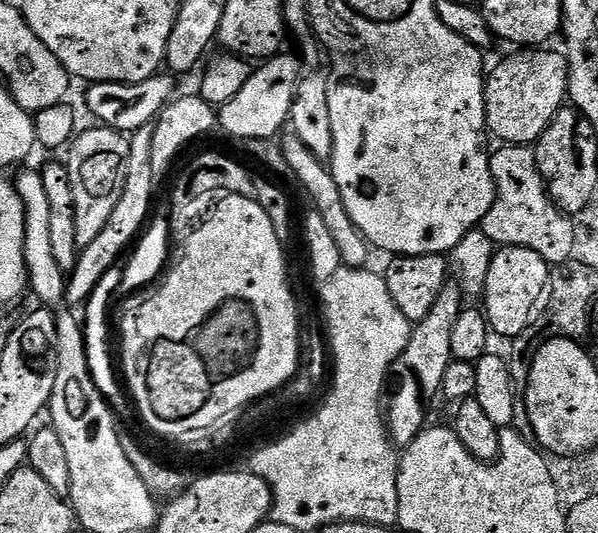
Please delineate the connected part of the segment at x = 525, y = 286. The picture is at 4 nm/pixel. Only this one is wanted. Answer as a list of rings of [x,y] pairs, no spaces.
[[[500,247],[490,261],[490,271],[482,294],[482,310],[493,336],[501,335],[505,341],[521,338],[532,323],[536,306],[541,306],[550,287],[550,264],[534,249]]]

